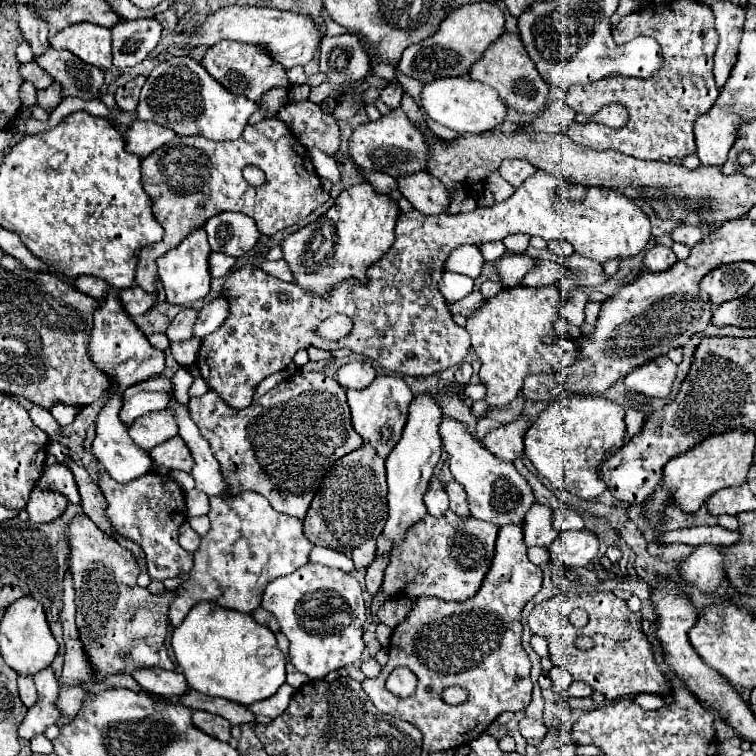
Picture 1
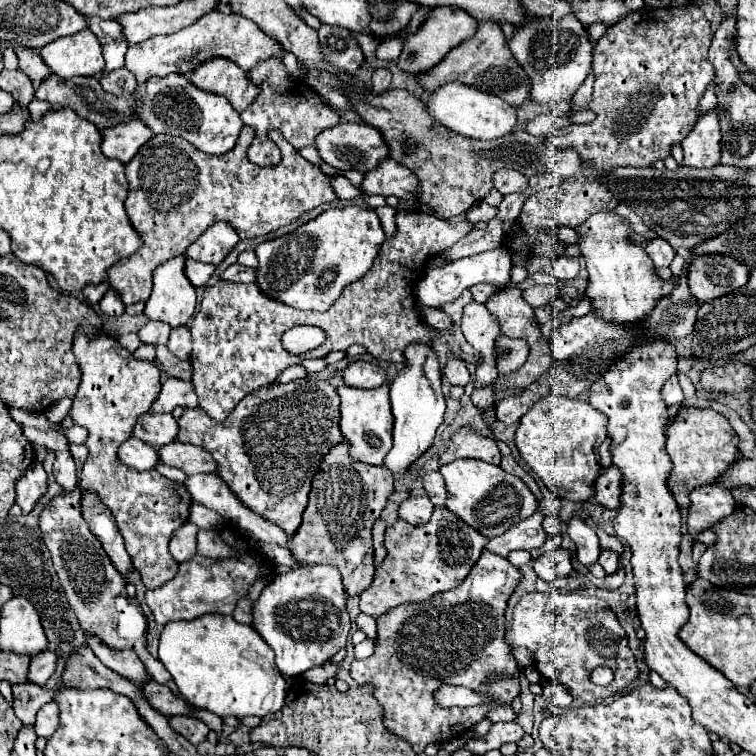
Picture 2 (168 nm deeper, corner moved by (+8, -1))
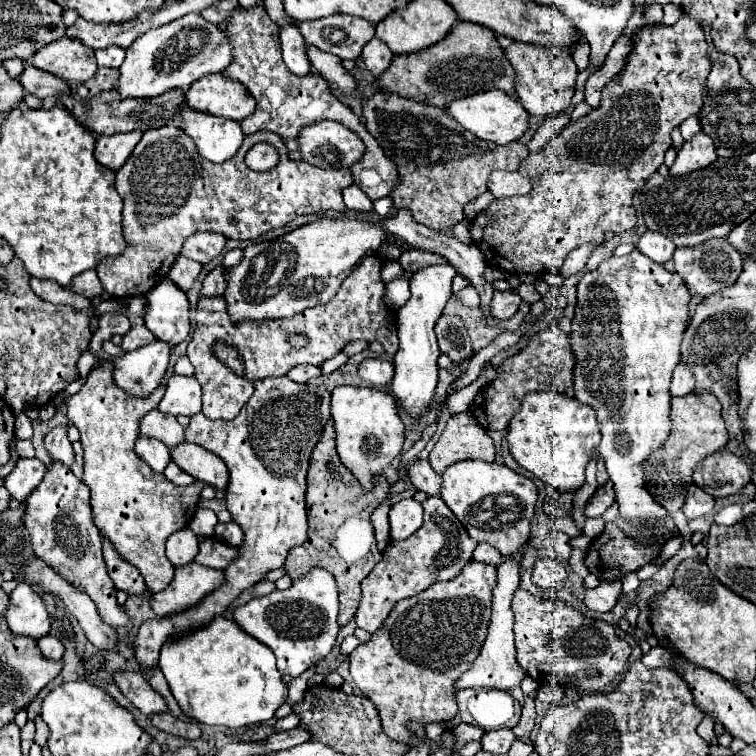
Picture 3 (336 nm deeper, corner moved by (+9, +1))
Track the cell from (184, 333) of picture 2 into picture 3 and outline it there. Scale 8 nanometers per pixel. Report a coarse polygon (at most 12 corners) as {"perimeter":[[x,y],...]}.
{"perimeter":[[153,342],[111,358],[115,384],[147,398],[167,372],[171,348]]}

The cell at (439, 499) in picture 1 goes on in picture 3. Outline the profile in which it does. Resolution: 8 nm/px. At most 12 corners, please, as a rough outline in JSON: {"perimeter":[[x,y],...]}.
{"perimeter":[[413,498],[389,510],[389,534],[407,540],[423,524]]}

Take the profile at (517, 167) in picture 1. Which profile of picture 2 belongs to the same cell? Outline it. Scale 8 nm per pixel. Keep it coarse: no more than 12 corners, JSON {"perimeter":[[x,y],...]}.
{"perimeter":[[502,168],[494,174],[494,188],[504,196],[528,188],[518,170]]}

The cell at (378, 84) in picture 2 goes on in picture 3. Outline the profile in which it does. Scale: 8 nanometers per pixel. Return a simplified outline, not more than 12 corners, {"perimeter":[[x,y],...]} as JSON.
{"perimeter":[[373,36],[361,60],[373,76],[385,72],[393,52]]}

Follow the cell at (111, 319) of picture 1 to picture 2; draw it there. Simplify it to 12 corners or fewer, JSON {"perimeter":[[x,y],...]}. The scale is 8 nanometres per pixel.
{"perimeter":[[76,330],[90,432],[80,486],[116,518],[144,586],[178,572],[168,542],[184,484],[116,450],[158,396],[160,370],[104,332]]}

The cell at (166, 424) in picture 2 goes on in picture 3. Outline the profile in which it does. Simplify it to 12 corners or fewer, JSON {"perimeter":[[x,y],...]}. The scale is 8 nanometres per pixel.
{"perimeter":[[151,410],[141,434],[169,448],[185,442],[185,428],[175,416]]}

